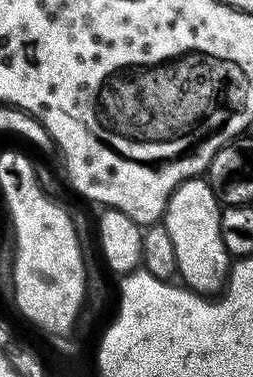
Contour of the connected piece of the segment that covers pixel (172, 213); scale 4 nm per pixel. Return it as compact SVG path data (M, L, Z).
M197 178L182 182L182 186L174 190L162 221L173 242L176 271L183 287L209 298L223 292L234 263L226 250L226 242L222 242L221 211L220 199L210 190L207 179Z

